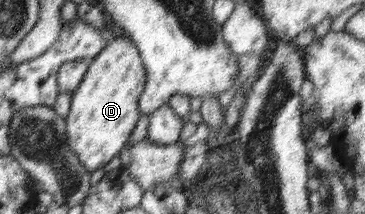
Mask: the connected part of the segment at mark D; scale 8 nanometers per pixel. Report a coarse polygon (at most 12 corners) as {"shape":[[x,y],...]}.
{"shape":[[116,33],[72,94],[68,148],[90,172],[132,139],[146,83]]}

